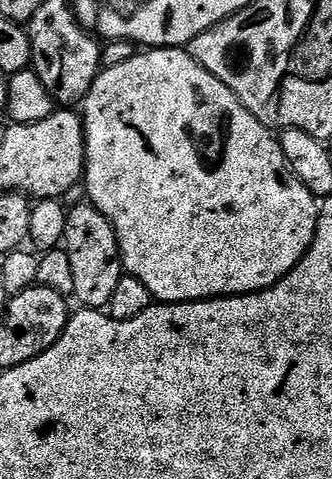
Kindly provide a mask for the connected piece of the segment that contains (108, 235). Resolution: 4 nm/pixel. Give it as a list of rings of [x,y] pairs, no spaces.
[[[90,202],[72,206],[67,211],[63,248],[71,259],[75,287],[72,294],[84,308],[102,310],[108,306],[112,292],[123,275],[121,252],[114,227]]]

